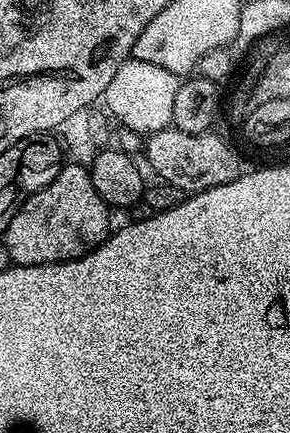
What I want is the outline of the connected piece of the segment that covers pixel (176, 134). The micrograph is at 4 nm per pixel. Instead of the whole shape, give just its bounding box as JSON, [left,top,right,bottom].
[145,128,241,192]

